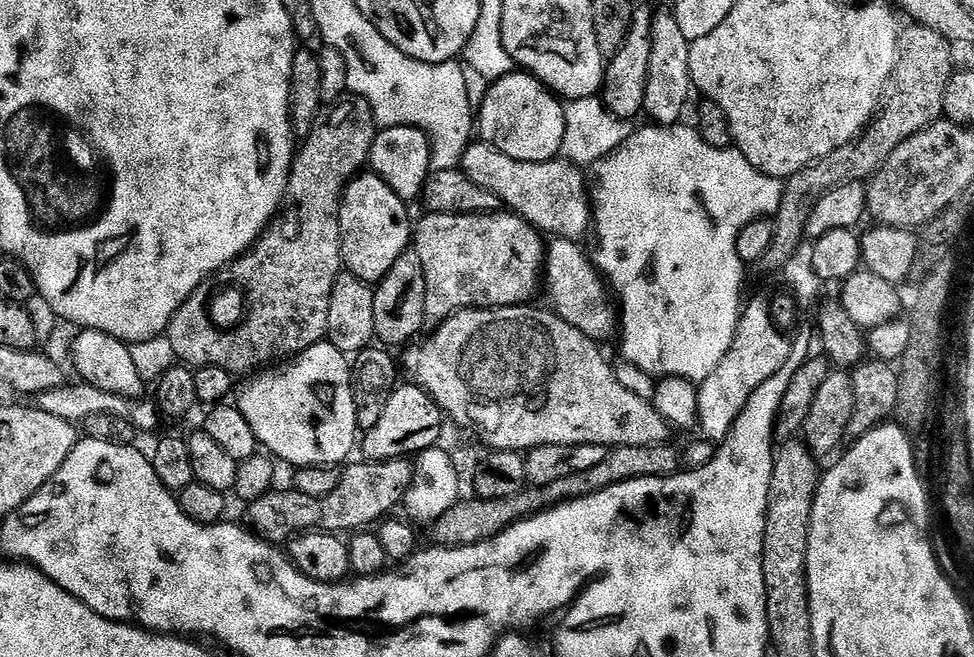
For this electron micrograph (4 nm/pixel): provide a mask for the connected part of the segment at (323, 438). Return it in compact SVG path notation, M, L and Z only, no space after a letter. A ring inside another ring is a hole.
M321 342L310 346L299 356L291 357L284 366L281 372L272 372L269 376L257 375L255 377L257 380L241 394L240 400L238 399L238 407L242 410L246 422L250 422L250 430L254 430L259 443L263 447L265 444L269 448L267 451L277 461L285 460L288 464L296 464L297 469L327 469L329 466L343 465L349 459L347 456L351 454L352 447L355 444L357 447L358 444L358 432L356 436L358 405L349 357L339 352L334 345Z

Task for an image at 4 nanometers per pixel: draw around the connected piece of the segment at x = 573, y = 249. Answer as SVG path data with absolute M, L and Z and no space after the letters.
M553 237L548 243L542 264L542 288L544 284L547 307L563 321L581 330L582 334L594 341L603 341L602 338L608 337L614 328L614 318L604 304L606 286L603 279L575 241Z

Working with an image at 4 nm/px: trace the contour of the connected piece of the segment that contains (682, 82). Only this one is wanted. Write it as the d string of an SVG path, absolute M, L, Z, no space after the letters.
M664 12L652 21L652 53L650 70L646 82L644 112L649 121L660 126L681 123L684 107L688 104L688 95L693 95L692 75L690 74L690 42L678 27L675 15Z

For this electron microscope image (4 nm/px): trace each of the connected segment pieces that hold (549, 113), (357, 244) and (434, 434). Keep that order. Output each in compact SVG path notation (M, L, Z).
M523 70L491 81L489 88L492 89L485 94L484 101L478 104L478 136L483 143L518 162L546 162L561 155L566 108L549 89Z
M375 174L357 175L348 181L344 200L340 203L340 246L338 256L344 259L343 267L373 286L398 262L403 252L409 251L414 236L414 224L408 221L409 205L382 178Z
M407 382L408 384L401 383L390 394L390 398L383 401L380 412L380 417L372 424L372 429L368 433L363 433L362 448L364 444L363 459L368 462L379 462L382 460L400 460L409 456L415 457L417 454L425 452L427 448L435 448L441 443L440 431L443 430L444 424L446 425L446 417L444 412L441 411L439 405L435 403L424 391L423 388L417 386L415 383Z

